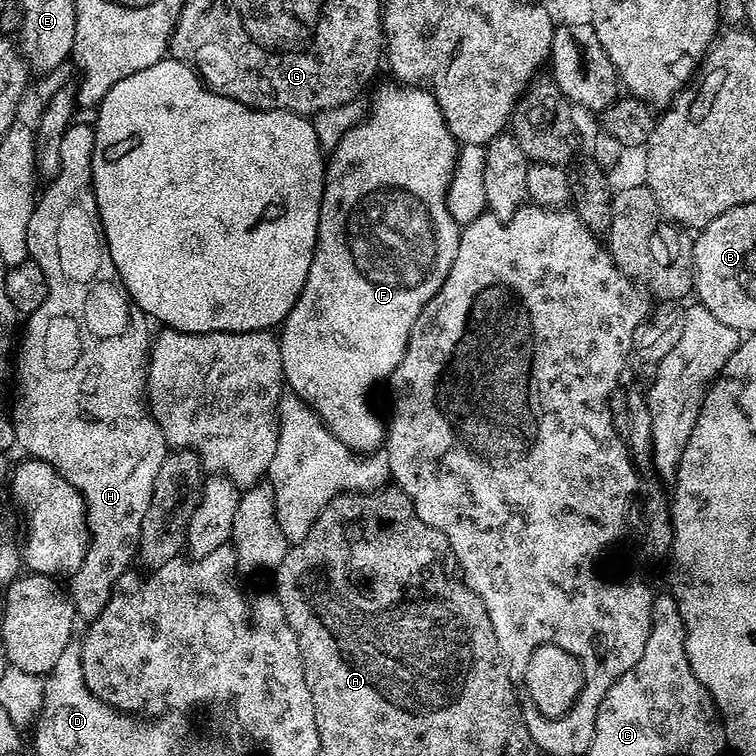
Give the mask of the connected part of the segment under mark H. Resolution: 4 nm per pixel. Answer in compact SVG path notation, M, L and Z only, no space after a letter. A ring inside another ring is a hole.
M95 199L89 204L36 204L36 208L30 214L30 226L26 226L26 246L28 255L35 260L37 266L46 274L46 286L48 287L48 297L38 310L34 310L26 318L25 326L22 328L22 339L18 344L18 355L14 360L14 376L20 379L20 385L14 388L14 403L11 405L12 425L16 435L16 444L24 447L29 457L34 460L41 460L47 464L52 464L78 490L84 497L84 508L88 511L88 549L86 558L82 562L79 570L71 573L69 584L66 584L66 591L81 617L95 618L106 606L109 593L115 588L118 578L122 578L124 572L133 567L138 556L140 546L140 527L142 518L146 514L146 506L152 497L152 487L154 478L158 478L158 469L167 458L170 451L166 438L158 426L158 422L153 418L148 410L148 354L150 351L150 332L148 336L148 324L143 312L135 307L114 266L114 258L110 258L108 243L104 237L104 228L100 224L100 211Z

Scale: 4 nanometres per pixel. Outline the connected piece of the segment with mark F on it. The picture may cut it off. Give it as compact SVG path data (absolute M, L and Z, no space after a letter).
M395 86L380 92L367 109L360 123L349 128L336 147L331 149L324 170L324 189L322 190L322 206L318 214L318 238L314 258L310 262L310 274L306 276L306 286L302 286L302 294L298 302L294 302L294 310L284 319L278 332L280 353L282 354L282 370L287 387L296 392L318 414L321 422L328 427L339 440L357 454L377 451L385 443L386 428L378 417L372 413L368 405L368 391L376 383L387 381L408 349L408 339L412 333L418 314L438 294L442 282L446 282L446 274L450 274L450 266L454 266L454 254L458 252L461 225L454 222L448 209L448 183L452 181L452 171L456 168L458 142L444 125L442 112L436 99L424 86Z

